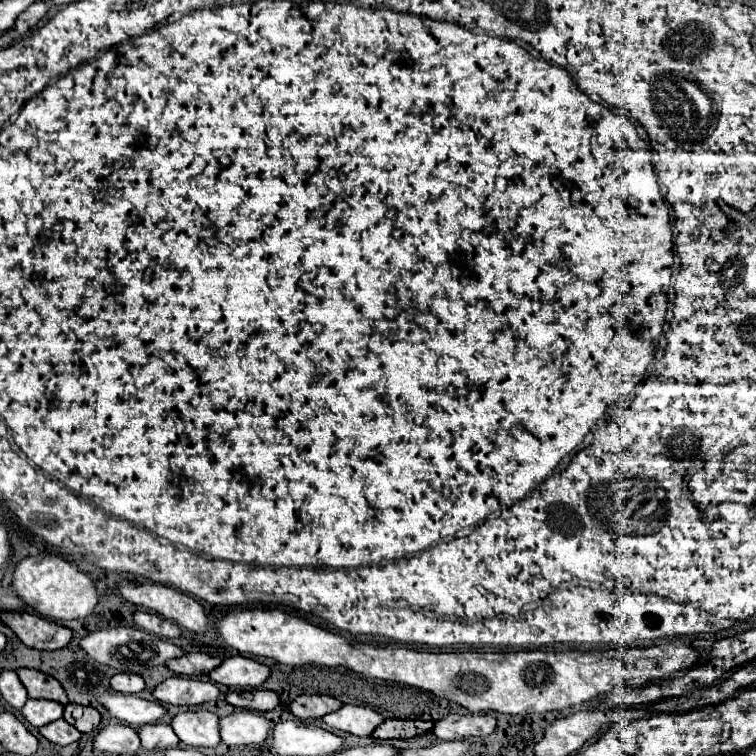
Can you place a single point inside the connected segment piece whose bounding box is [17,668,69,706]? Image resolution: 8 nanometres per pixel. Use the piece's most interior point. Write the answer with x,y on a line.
39,685

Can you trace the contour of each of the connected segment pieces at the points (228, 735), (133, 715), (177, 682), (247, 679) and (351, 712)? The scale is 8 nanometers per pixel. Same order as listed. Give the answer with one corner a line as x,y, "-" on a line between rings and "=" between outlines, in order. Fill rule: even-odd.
249,710
233,712
221,718
219,726
221,726
221,738
227,746
261,744
271,730
269,722
261,714
=
101,694
97,698
105,708
109,708
111,716
121,720
127,726
141,728
145,724
157,724
165,714
167,708
159,702
143,700
139,696
127,694
=
173,676
161,682
153,696
163,704
183,704
183,706
197,706
209,700
219,698
219,688
213,682
205,682
199,678
187,676
=
231,656
223,660
223,664
209,672
213,682
225,686
239,686
239,688
257,688
271,676
269,666
255,662
247,656
=
345,704
341,710
331,712
321,718
329,728
345,732
345,734
355,734
355,736
371,736
375,728
385,720
379,712
365,708
365,706
355,706
355,704

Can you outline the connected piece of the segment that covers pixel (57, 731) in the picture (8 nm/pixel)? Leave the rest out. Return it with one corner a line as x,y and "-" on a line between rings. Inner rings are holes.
63,718
39,728
39,732
53,744
59,744
59,746
67,746
71,742
77,742
81,738
81,732
75,730
69,722
65,722

